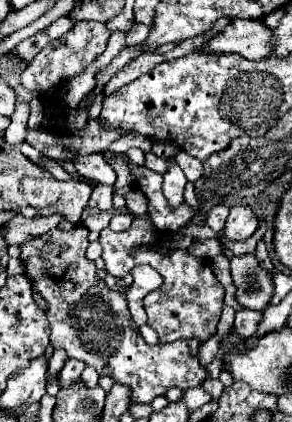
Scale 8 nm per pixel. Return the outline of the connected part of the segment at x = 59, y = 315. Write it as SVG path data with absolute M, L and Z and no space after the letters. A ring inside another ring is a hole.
M77 225L73 231L53 229L51 233L47 233L47 237L37 237L35 241L29 241L27 245L21 245L21 261L23 261L23 265L25 265L25 275L35 283L35 287L41 291L41 295L43 295L45 301L49 303L49 307L47 307L47 319L49 319L49 323L51 323L51 343L53 343L53 347L55 347L55 349L63 347L69 357L79 359L79 361L83 361L85 365L95 367L99 375L109 375L113 381L123 381L123 385L127 385L127 387L131 389L131 401L133 401L133 403L151 403L157 395L165 395L169 387L179 387L179 389L185 391L185 389L189 389L189 387L201 387L201 383L203 383L205 379L211 379L209 371L207 371L207 369L201 365L201 361L199 361L199 345L201 345L199 339L187 339L187 341L181 339L181 341L167 343L167 345L161 345L161 343L157 343L157 345L147 345L147 343L145 343L145 339L141 337L139 329L135 329L135 325L133 325L133 321L131 321L125 295L123 295L121 291L111 291L103 281L99 281L97 275L95 275L95 271L97 271L95 263L85 257L85 249L87 249L87 245L89 245L87 235L89 235L89 231L87 231L85 227L81 227L81 225Z

